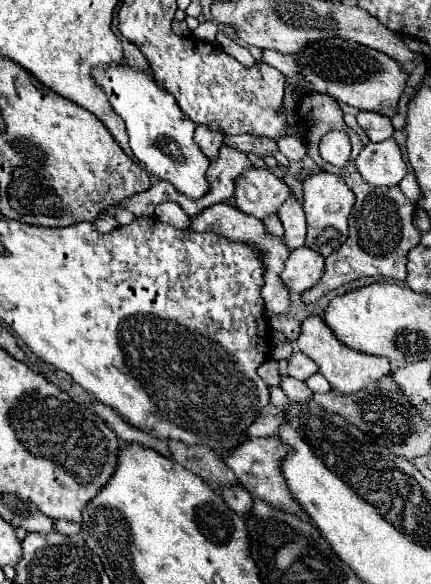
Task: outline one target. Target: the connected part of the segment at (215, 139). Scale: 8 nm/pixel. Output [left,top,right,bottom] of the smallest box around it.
[195,125,223,159]

